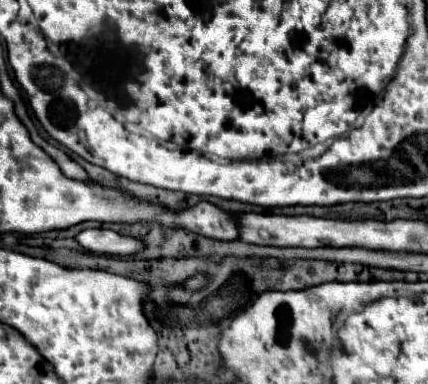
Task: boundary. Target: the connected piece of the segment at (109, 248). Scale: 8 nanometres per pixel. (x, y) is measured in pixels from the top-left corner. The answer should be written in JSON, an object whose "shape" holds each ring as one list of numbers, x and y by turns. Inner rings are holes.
{"shape":[[84,229,76,235,76,241,80,247,94,255,132,255,140,251,140,241,134,241,132,237,114,233,110,229]]}

